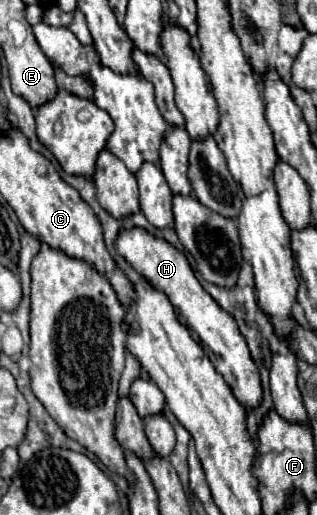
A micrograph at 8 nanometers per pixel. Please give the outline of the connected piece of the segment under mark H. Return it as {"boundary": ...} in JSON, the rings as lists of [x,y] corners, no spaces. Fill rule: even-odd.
{"boundary":[[[143,228],[119,232],[115,248],[155,290],[161,290],[169,298],[175,312],[179,314],[179,322],[189,330],[191,338],[203,346],[217,372],[231,386],[235,398],[245,408],[257,408],[263,400],[263,388],[259,380],[259,368],[255,368],[255,362],[251,360],[247,342],[243,340],[243,336],[239,336],[235,320],[231,320],[231,316],[227,316],[227,312],[223,312],[223,308],[219,308],[219,304],[215,304],[215,300],[203,290],[185,254],[173,248],[169,242],[153,238]]]}

